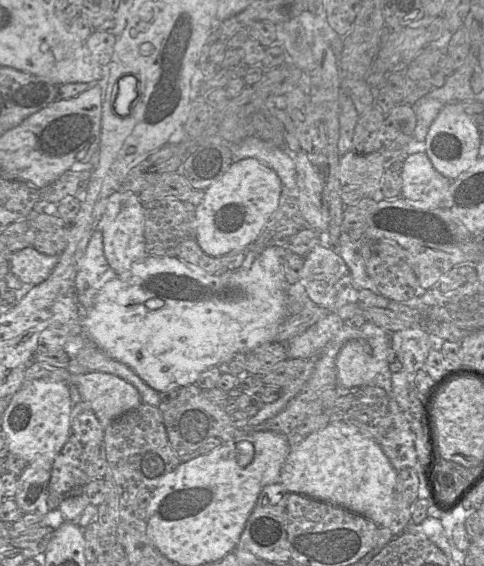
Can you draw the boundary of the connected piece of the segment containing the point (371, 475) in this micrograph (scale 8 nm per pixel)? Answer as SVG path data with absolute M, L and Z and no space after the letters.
M332 421L325 428L313 432L293 446L286 457L280 474L280 483L289 493L301 494L370 519L378 527L388 527L394 520L394 489L398 471L381 446L356 426Z

